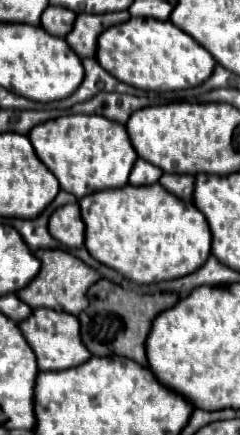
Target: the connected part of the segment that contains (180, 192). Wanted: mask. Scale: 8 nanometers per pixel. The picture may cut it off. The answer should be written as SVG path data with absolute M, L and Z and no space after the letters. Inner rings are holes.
M163 174L159 178L161 186L165 186L171 194L181 200L191 200L195 190L195 176L193 174Z

